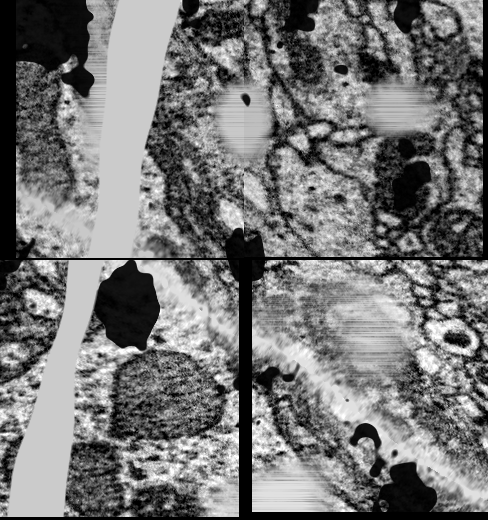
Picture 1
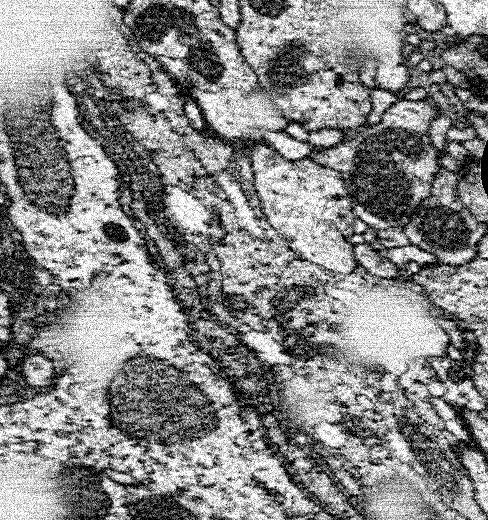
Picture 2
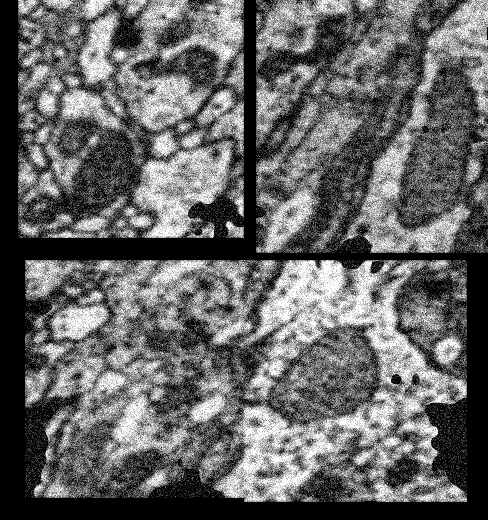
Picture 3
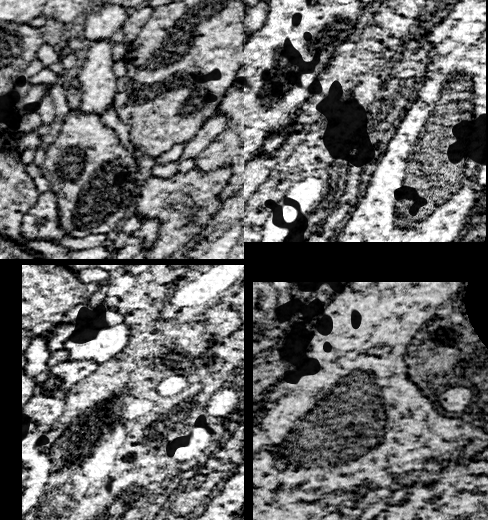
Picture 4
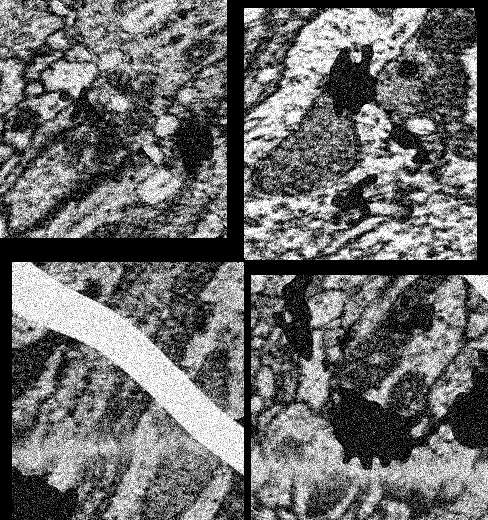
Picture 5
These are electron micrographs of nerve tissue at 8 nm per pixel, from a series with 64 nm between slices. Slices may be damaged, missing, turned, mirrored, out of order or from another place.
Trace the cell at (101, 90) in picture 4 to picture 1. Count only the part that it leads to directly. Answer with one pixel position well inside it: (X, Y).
(398, 44)

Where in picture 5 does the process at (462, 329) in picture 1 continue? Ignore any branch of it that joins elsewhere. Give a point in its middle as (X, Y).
(77, 79)

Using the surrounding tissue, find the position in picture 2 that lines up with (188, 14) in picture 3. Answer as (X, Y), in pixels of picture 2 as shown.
(298, 30)

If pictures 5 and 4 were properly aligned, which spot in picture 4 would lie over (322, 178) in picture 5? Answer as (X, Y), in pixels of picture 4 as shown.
(350, 454)

